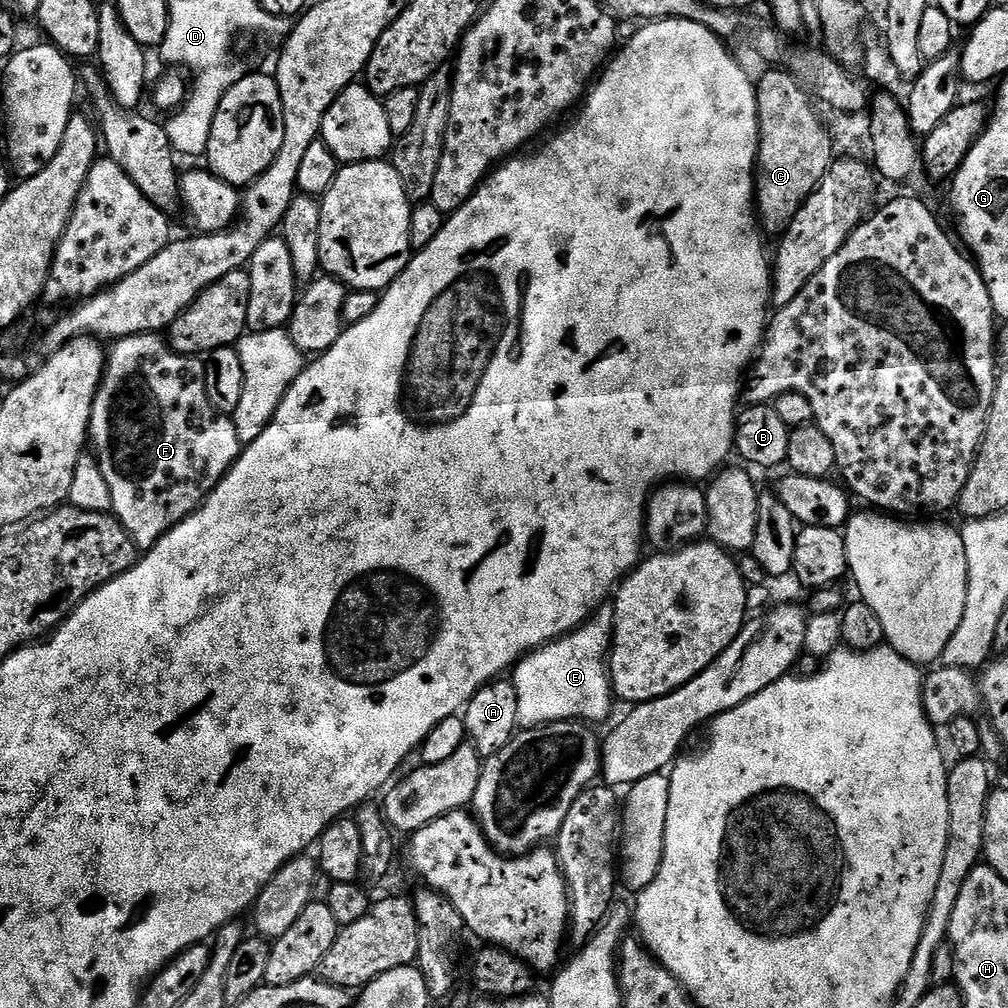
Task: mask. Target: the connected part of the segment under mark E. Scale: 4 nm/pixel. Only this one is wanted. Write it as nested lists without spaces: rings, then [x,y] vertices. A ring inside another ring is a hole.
[[[605,606],[579,628],[529,652],[515,665],[510,679],[518,690],[518,718],[524,728],[538,728],[559,720],[593,722],[611,714],[614,693],[608,657],[613,623],[613,609]]]

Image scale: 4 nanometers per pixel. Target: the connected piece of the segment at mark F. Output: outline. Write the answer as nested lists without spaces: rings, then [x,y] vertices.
[[[149,334],[147,336],[125,336],[123,340],[115,341],[111,345],[104,362],[104,377],[94,398],[94,406],[90,414],[90,426],[88,427],[90,437],[90,448],[100,463],[102,478],[106,478],[106,484],[110,486],[110,498],[112,499],[111,515],[119,520],[130,534],[130,538],[136,544],[137,549],[147,550],[153,548],[156,543],[164,537],[174,526],[183,524],[188,516],[195,516],[199,513],[200,506],[204,499],[220,485],[222,478],[236,465],[240,459],[242,445],[235,429],[233,417],[228,414],[221,414],[210,406],[206,394],[206,370],[204,360],[195,356],[183,356],[182,353],[172,349],[172,345],[160,334]]]

